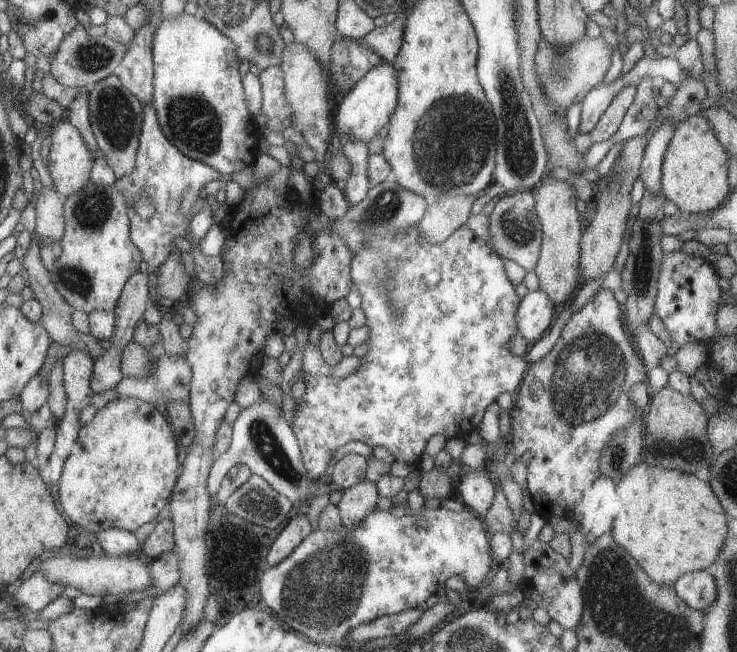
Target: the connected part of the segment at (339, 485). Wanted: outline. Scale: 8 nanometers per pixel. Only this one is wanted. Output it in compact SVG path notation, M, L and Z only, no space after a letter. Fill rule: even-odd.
M348 454L334 464L332 470L333 488L341 492L346 491L358 482L366 480L366 471L368 468L368 459L358 454Z

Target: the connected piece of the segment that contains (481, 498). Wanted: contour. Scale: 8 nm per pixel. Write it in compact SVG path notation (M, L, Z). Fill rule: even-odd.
M473 469L458 484L465 506L484 519L496 496L496 484L485 470Z

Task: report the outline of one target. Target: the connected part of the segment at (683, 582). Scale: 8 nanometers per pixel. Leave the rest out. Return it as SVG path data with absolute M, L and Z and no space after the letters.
M706 570L690 572L678 578L672 585L678 597L690 608L706 612L717 597L715 578Z

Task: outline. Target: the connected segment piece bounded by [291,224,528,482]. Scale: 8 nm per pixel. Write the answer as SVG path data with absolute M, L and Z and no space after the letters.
M412 224L410 228L404 228L398 234L392 234L391 237L374 238L369 240L368 248L360 248L360 252L353 254L352 262L350 262L350 275L355 288L358 288L360 296L362 296L362 308L366 314L366 325L370 332L370 340L368 340L368 352L360 359L360 364L356 368L356 372L345 378L325 378L324 376L306 377L306 391L296 400L296 410L294 410L294 418L292 418L291 428L296 434L298 445L302 454L302 462L308 478L312 478L316 482L328 470L332 456L336 454L336 450L352 441L360 441L372 447L378 446L387 448L398 462L406 462L410 466L417 466L420 462L422 454L425 452L426 445L430 438L434 435L440 435L450 438L466 438L474 432L479 432L480 424L486 414L486 408L497 401L502 393L510 393L515 395L516 391L522 385L525 373L528 369L527 360L523 354L516 354L513 350L508 350L508 340L518 332L518 324L516 324L516 312L520 306L520 296L516 294L515 286L510 282L506 275L504 260L486 244L484 240L480 240L466 224L460 226L454 234L448 236L445 243L428 244L426 240L422 240L420 230L417 224Z

